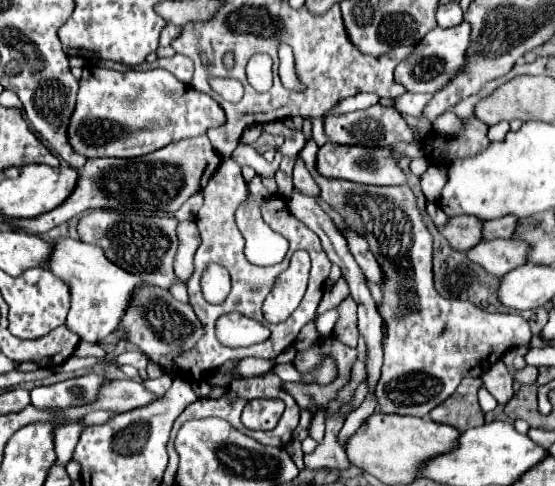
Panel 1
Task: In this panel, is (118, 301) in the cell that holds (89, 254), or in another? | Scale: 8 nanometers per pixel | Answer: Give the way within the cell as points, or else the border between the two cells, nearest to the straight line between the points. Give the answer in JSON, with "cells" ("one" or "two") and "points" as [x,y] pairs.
{"cells":"one","points":[[114,290]]}

